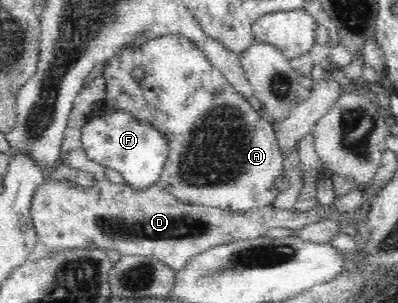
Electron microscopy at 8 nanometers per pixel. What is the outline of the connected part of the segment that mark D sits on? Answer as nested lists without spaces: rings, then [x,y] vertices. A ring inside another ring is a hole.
[[[45,177],[44,183],[34,191],[31,218],[37,231],[37,239],[40,239],[46,247],[54,251],[68,248],[98,248],[104,251],[114,249],[121,256],[155,257],[166,266],[178,271],[184,269],[191,257],[198,255],[198,253],[204,253],[215,245],[234,240],[258,239],[274,227],[295,230],[322,220],[339,219],[344,213],[356,211],[362,203],[362,190],[350,190],[339,200],[334,200],[332,204],[318,203],[306,212],[275,208],[273,205],[257,207],[244,212],[234,212],[220,207],[192,205],[178,201],[173,195],[166,193],[159,182],[154,183],[152,187],[142,189],[142,191],[136,191],[125,183],[116,184],[106,178],[97,181],[92,187],[76,187],[71,185],[69,181],[54,181]]]

